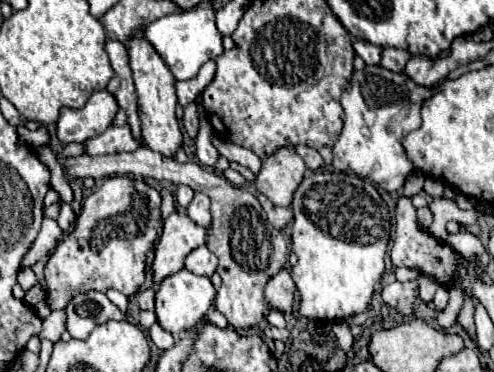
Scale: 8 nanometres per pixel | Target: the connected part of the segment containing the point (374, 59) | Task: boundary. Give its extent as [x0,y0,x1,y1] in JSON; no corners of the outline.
[353,38,381,64]

